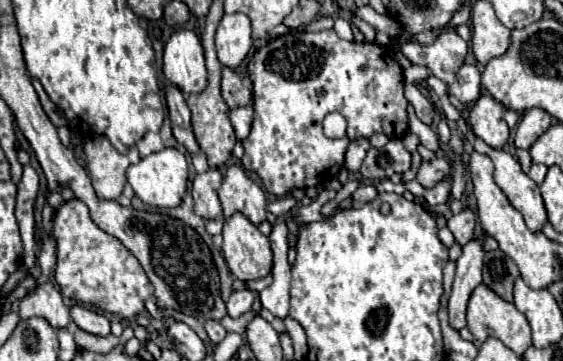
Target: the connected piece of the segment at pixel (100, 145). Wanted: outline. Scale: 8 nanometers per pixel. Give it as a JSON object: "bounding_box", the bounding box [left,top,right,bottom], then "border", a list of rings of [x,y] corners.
{"bounding_box":[84,136,140,200],"border":[[[92,136],[84,144],[86,170],[92,178],[94,190],[102,200],[118,200],[126,186],[128,166],[140,160],[136,146],[126,156],[118,154],[116,148],[104,136]]]}

